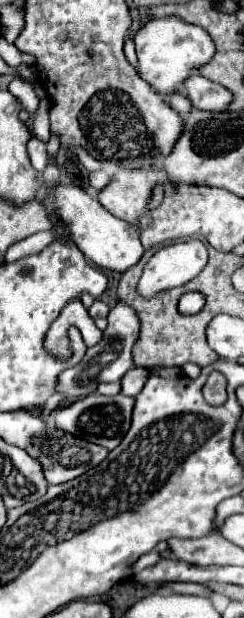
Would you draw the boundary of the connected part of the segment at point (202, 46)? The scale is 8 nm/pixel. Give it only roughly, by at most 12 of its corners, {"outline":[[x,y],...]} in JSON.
{"outline":[[177,17],[147,21],[135,41],[139,75],[181,91],[215,45]]}

